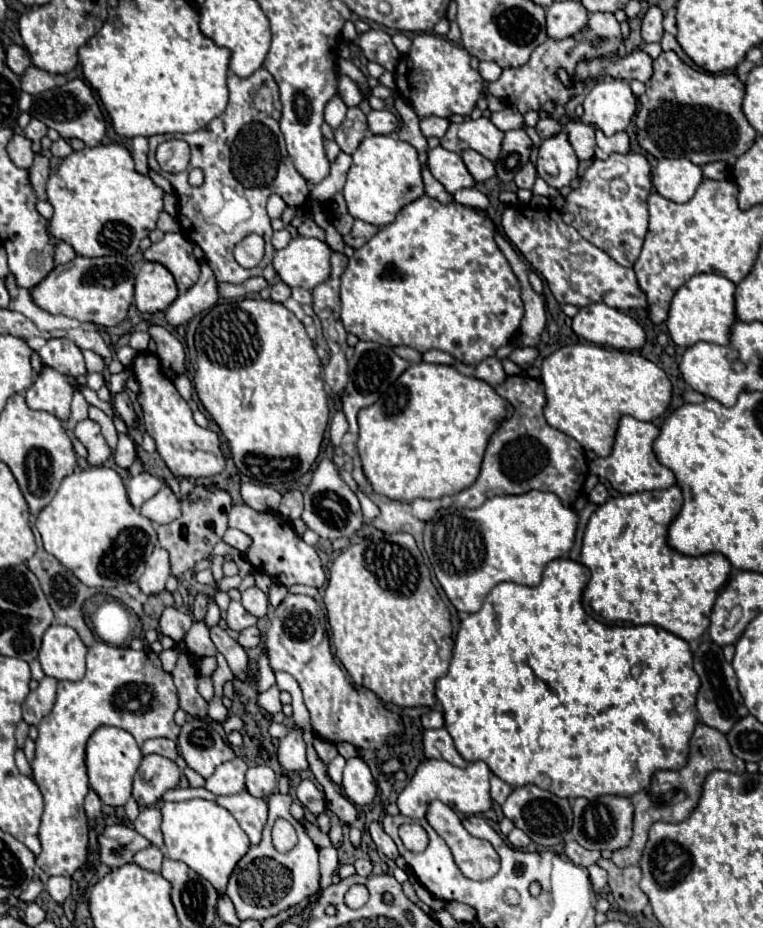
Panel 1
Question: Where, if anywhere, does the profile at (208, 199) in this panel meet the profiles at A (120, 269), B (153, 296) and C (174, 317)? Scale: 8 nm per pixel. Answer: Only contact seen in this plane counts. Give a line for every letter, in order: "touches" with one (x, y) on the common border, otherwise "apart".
A: apart
B: apart
C: touches (213, 271)

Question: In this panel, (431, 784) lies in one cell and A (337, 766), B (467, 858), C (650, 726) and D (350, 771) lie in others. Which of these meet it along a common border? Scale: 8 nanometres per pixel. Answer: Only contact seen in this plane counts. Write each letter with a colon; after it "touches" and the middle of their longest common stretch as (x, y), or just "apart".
A: apart
B: touches (444, 804)
C: touches (484, 762)
D: apart

